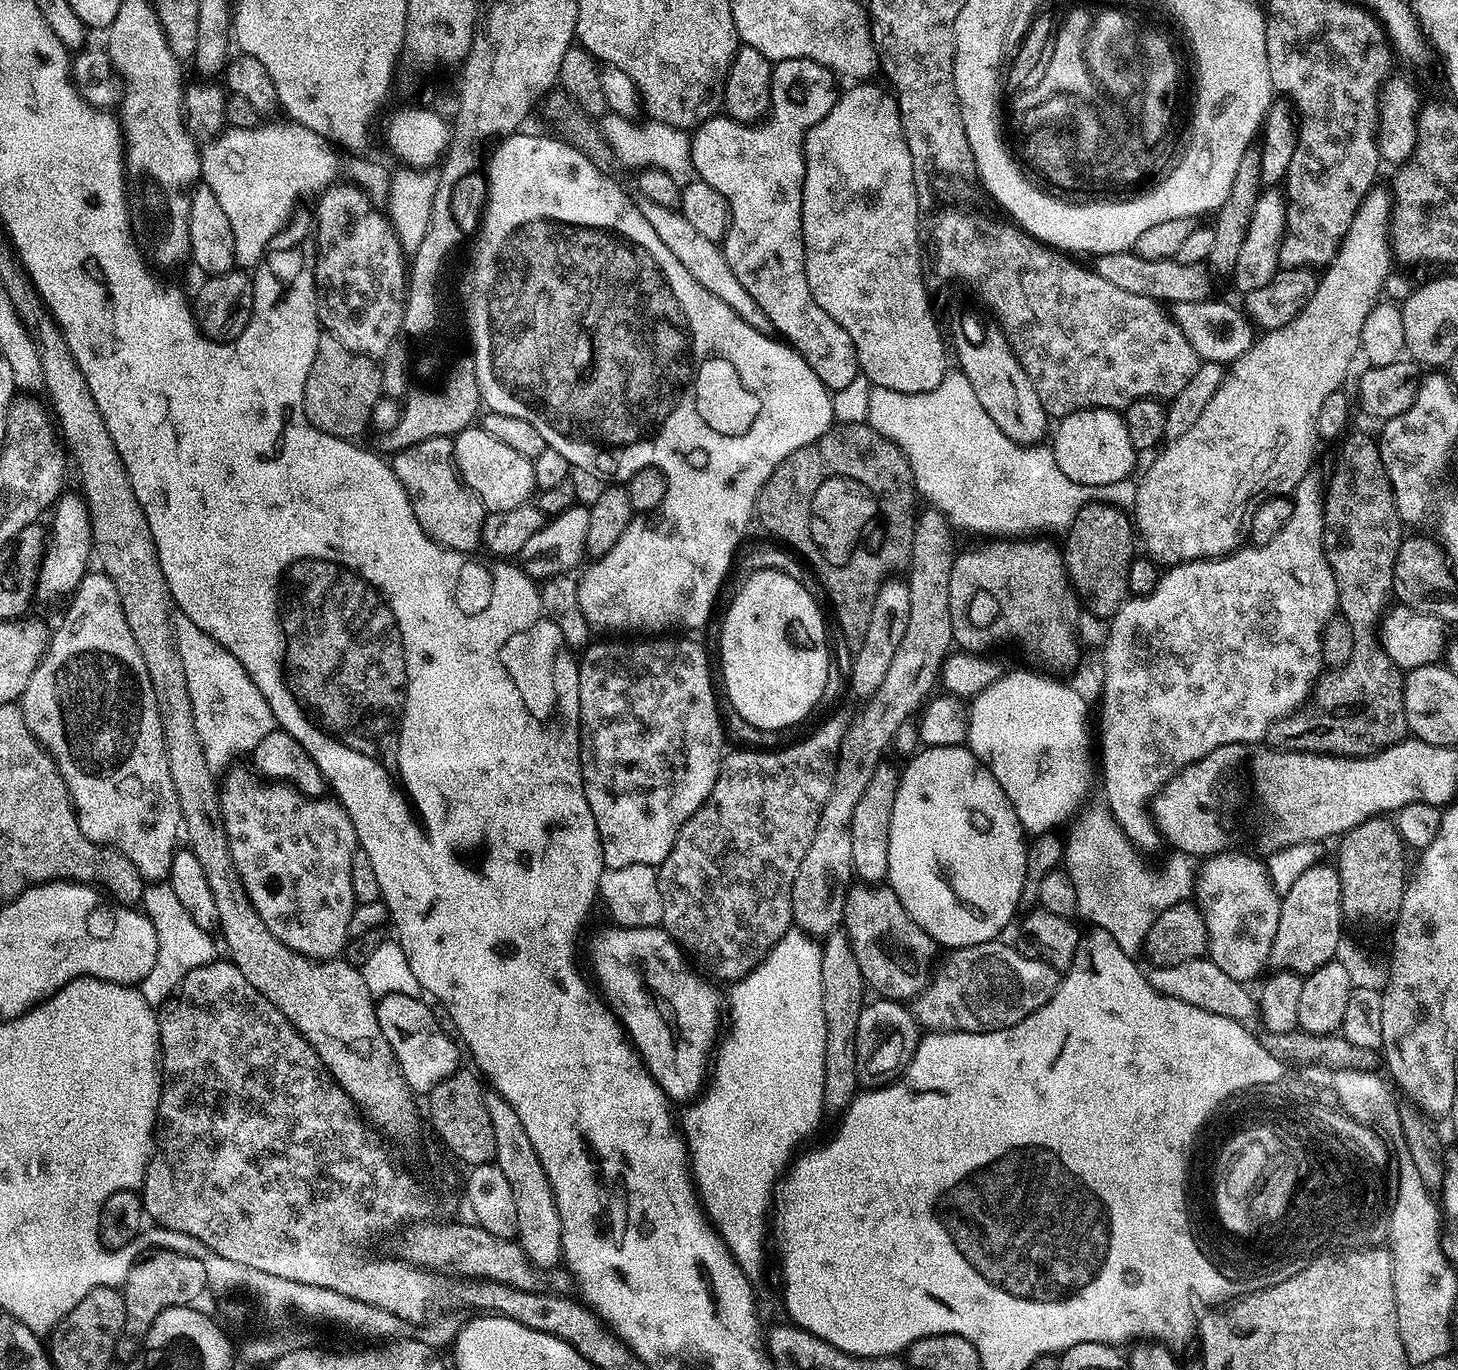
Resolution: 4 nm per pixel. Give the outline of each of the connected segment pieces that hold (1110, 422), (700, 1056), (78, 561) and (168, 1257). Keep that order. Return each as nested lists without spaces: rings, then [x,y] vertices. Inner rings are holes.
[[[1087,408],[1078,410],[1069,416],[1059,417],[1057,424],[1060,425],[1057,428],[1055,425],[1050,436],[1050,447],[1058,462],[1058,470],[1062,470],[1062,474],[1066,474],[1066,478],[1090,486],[1095,490],[1105,488],[1110,482],[1122,482],[1133,475],[1132,467],[1136,464],[1138,449],[1130,442],[1126,422],[1119,411],[1110,408]]]
[[[611,927],[594,933],[588,940],[588,964],[596,975],[595,987],[598,992],[600,987],[599,995],[603,1003],[620,1021],[632,1047],[636,1050],[636,1055],[643,1060],[644,1067],[659,1088],[666,1093],[669,1101],[691,1101],[706,1084],[710,1053],[718,1040],[716,1027],[719,1026],[720,1020],[722,1024],[722,996],[707,984],[709,981],[699,971],[692,972],[693,965],[686,959],[680,945],[663,927]]]
[[[69,494],[61,495],[60,499],[54,506],[52,516],[52,532],[47,533],[46,543],[44,546],[44,557],[40,563],[40,573],[36,578],[35,599],[40,600],[60,600],[71,597],[77,586],[82,582],[82,578],[90,570],[90,564],[94,556],[92,546],[92,515],[88,509],[88,502],[81,495],[68,496]]]
[[[153,1251],[151,1254],[145,1255],[132,1265],[130,1274],[122,1285],[124,1305],[126,1306],[126,1322],[124,1323],[123,1335],[125,1337],[136,1336],[136,1338],[143,1338],[150,1330],[150,1326],[154,1320],[158,1318],[158,1314],[162,1314],[162,1310],[195,1305],[197,1303],[196,1299],[203,1292],[206,1292],[207,1288],[206,1271],[202,1268],[202,1263],[198,1262],[196,1258],[166,1251]]]

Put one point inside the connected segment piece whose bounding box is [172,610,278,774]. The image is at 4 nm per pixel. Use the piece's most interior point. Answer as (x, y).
(232, 717)

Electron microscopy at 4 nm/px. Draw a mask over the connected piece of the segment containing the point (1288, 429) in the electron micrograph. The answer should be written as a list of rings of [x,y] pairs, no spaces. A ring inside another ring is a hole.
[[[1381,186],[1372,187],[1362,198],[1358,210],[1354,214],[1354,222],[1350,222],[1350,230],[1346,230],[1343,242],[1336,251],[1336,256],[1332,263],[1323,269],[1322,275],[1317,279],[1316,289],[1310,298],[1310,302],[1305,306],[1297,316],[1286,326],[1274,328],[1263,333],[1264,337],[1257,339],[1252,348],[1233,360],[1230,365],[1230,373],[1227,375],[1220,391],[1209,402],[1207,408],[1202,411],[1198,420],[1194,422],[1190,430],[1186,431],[1182,437],[1177,440],[1169,440],[1155,453],[1156,457],[1152,460],[1152,465],[1144,472],[1144,477],[1139,477],[1136,486],[1136,506],[1134,509],[1134,524],[1138,529],[1138,536],[1144,539],[1147,555],[1163,562],[1165,565],[1175,566],[1185,563],[1189,560],[1211,560],[1218,556],[1226,556],[1230,552],[1236,551],[1245,543],[1244,531],[1248,528],[1248,523],[1252,520],[1252,515],[1256,512],[1256,507],[1263,500],[1268,500],[1271,496],[1291,497],[1295,492],[1298,482],[1309,475],[1312,464],[1312,455],[1316,452],[1318,437],[1316,435],[1316,415],[1322,406],[1322,401],[1329,394],[1341,391],[1345,387],[1344,379],[1348,376],[1348,371],[1352,368],[1352,359],[1358,356],[1360,352],[1360,339],[1362,338],[1362,326],[1366,322],[1366,314],[1381,299],[1380,291],[1384,288],[1384,283],[1388,280],[1388,275],[1392,272],[1394,265],[1394,249],[1392,247],[1392,237],[1390,229],[1394,223],[1394,196],[1391,191],[1388,192]]]

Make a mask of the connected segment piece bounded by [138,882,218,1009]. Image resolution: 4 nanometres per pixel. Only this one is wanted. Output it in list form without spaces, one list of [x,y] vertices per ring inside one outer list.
[[[152,882],[145,887],[142,910],[154,922],[158,934],[158,958],[154,962],[154,970],[146,974],[138,987],[142,998],[150,1002],[150,1006],[159,1009],[161,1004],[174,994],[176,987],[190,974],[190,970],[198,970],[198,966],[206,966],[217,959],[216,944],[212,932],[202,930],[190,913],[182,907],[182,901],[174,894],[174,890],[166,882]]]

